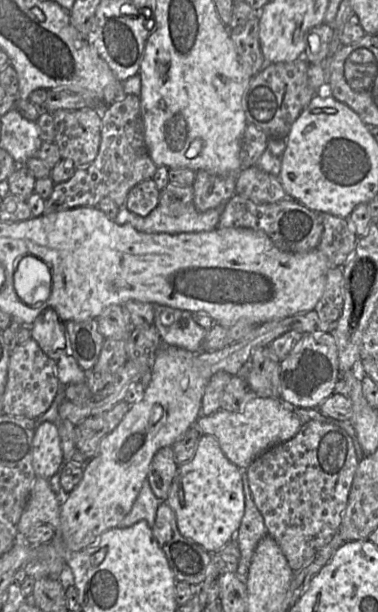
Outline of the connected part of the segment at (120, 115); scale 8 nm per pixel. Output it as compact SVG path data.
M125 95L101 111L101 142L97 157L91 164L77 168L69 180L54 185L52 194L45 200L44 214L76 207L97 207L105 197L122 207L134 186L153 178L157 166L145 144L139 96Z

